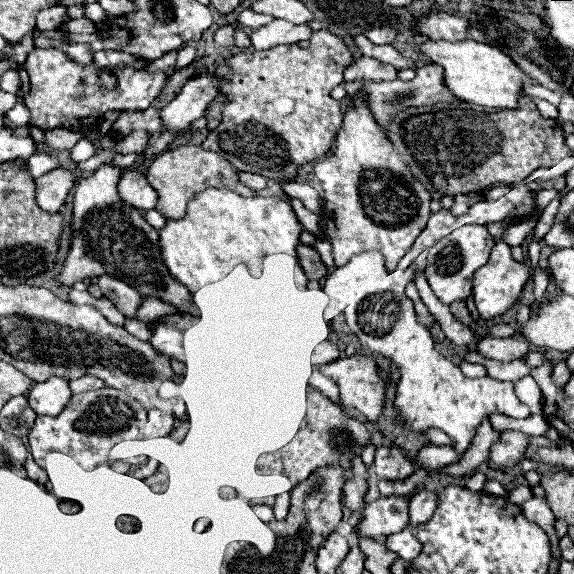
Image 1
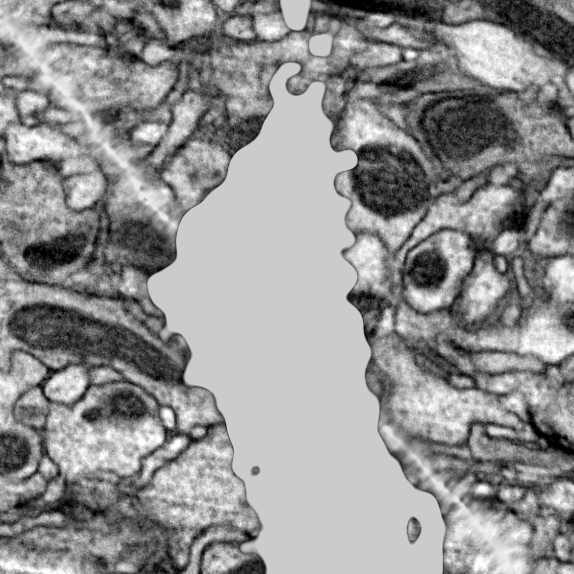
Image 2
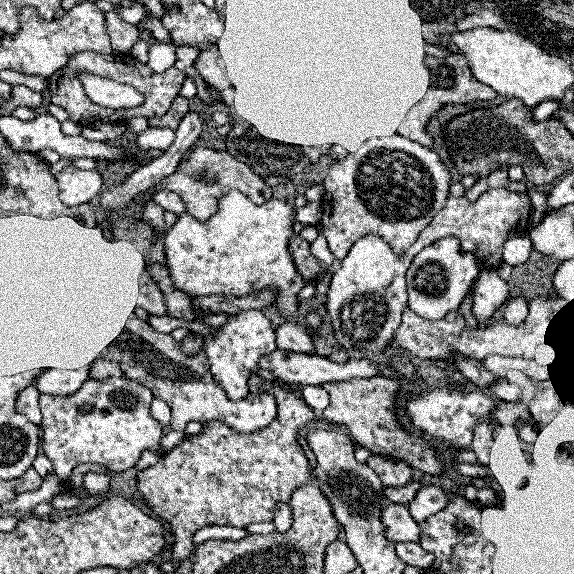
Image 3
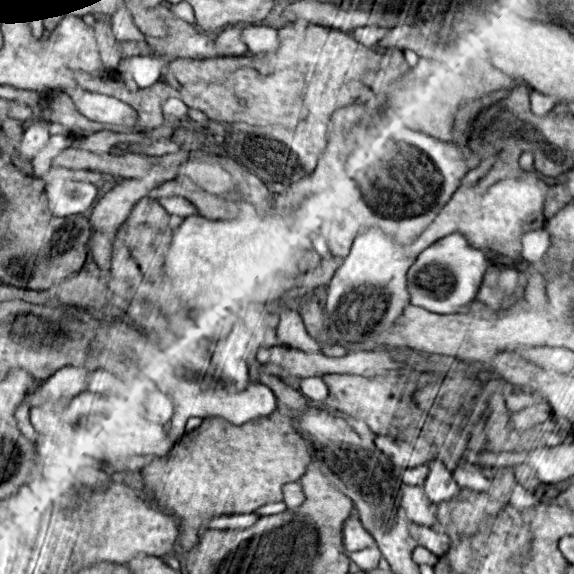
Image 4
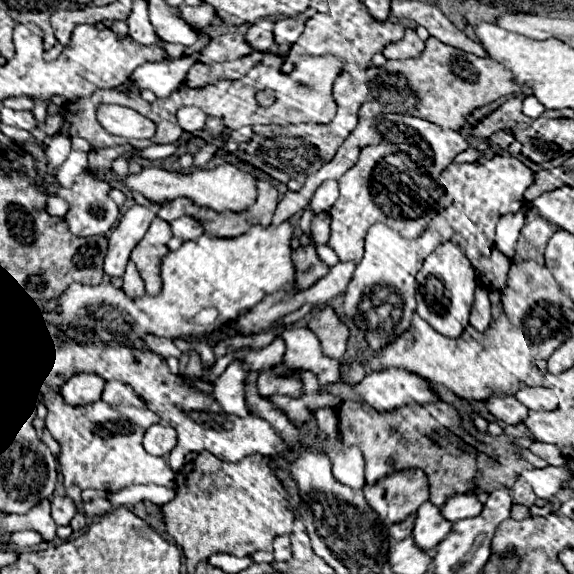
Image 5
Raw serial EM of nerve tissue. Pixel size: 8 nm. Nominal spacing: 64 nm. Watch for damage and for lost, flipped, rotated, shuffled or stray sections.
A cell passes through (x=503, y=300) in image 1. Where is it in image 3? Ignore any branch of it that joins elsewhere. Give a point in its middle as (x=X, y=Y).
(x=490, y=292)

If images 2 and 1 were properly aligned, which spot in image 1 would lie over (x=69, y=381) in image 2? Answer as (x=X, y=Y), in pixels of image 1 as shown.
(x=52, y=390)

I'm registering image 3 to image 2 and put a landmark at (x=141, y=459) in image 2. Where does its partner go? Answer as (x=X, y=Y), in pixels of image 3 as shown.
(x=136, y=453)

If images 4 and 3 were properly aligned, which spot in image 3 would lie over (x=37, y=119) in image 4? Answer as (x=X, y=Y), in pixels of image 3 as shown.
(x=48, y=105)

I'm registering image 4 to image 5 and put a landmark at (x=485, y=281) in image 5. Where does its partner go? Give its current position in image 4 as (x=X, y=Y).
(x=497, y=264)

